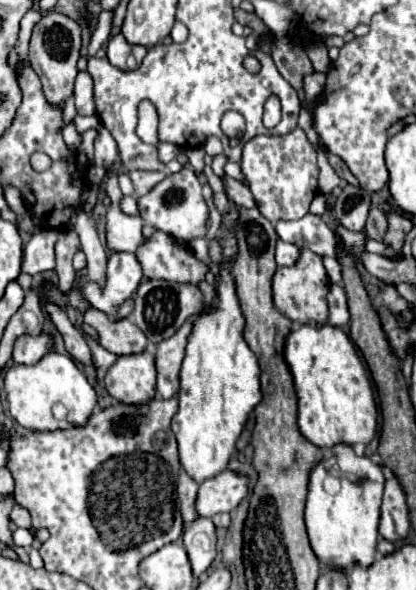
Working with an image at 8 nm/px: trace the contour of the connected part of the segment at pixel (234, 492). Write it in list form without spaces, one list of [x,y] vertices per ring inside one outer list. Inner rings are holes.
[[[224,470],[216,478],[200,484],[196,510],[204,518],[218,512],[232,512],[248,494],[248,476],[238,470]]]

